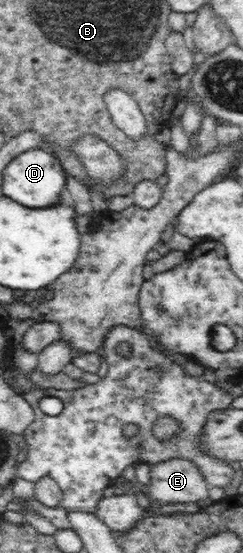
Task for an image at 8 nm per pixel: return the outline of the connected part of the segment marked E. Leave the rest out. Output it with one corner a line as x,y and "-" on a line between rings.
187,458
152,464
149,484
151,501
193,503
208,496
208,487
199,467

